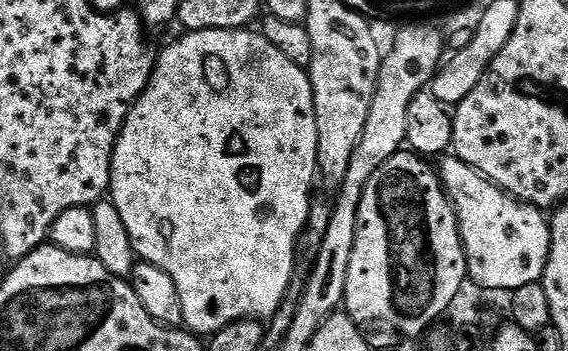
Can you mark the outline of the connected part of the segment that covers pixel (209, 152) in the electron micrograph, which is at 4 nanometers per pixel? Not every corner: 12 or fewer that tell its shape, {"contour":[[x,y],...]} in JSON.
{"contour":[[261,32],[157,54],[110,164],[213,335],[294,279],[310,74]]}

